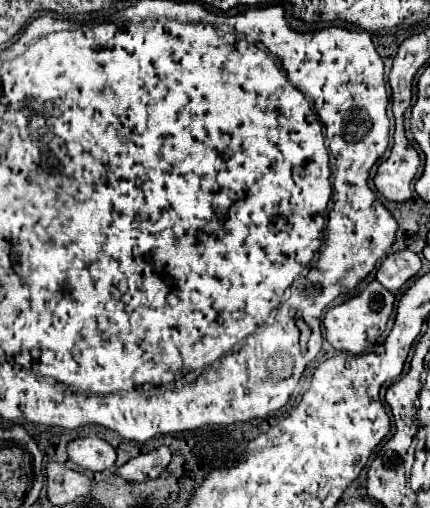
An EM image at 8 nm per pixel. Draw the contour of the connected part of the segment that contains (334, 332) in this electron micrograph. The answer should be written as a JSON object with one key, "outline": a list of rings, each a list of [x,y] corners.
{"outline":[[[372,281],[360,295],[352,297],[350,301],[328,309],[324,317],[324,327],[326,327],[326,339],[336,351],[346,351],[350,355],[360,355],[366,349],[372,347],[370,331],[378,329],[388,323],[390,313],[394,309],[394,295],[386,291],[378,281]]]}

